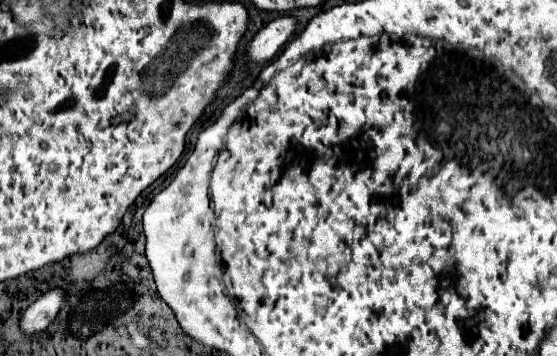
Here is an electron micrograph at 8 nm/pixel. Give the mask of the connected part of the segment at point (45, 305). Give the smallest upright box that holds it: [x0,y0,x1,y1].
[20,288,66,336]

